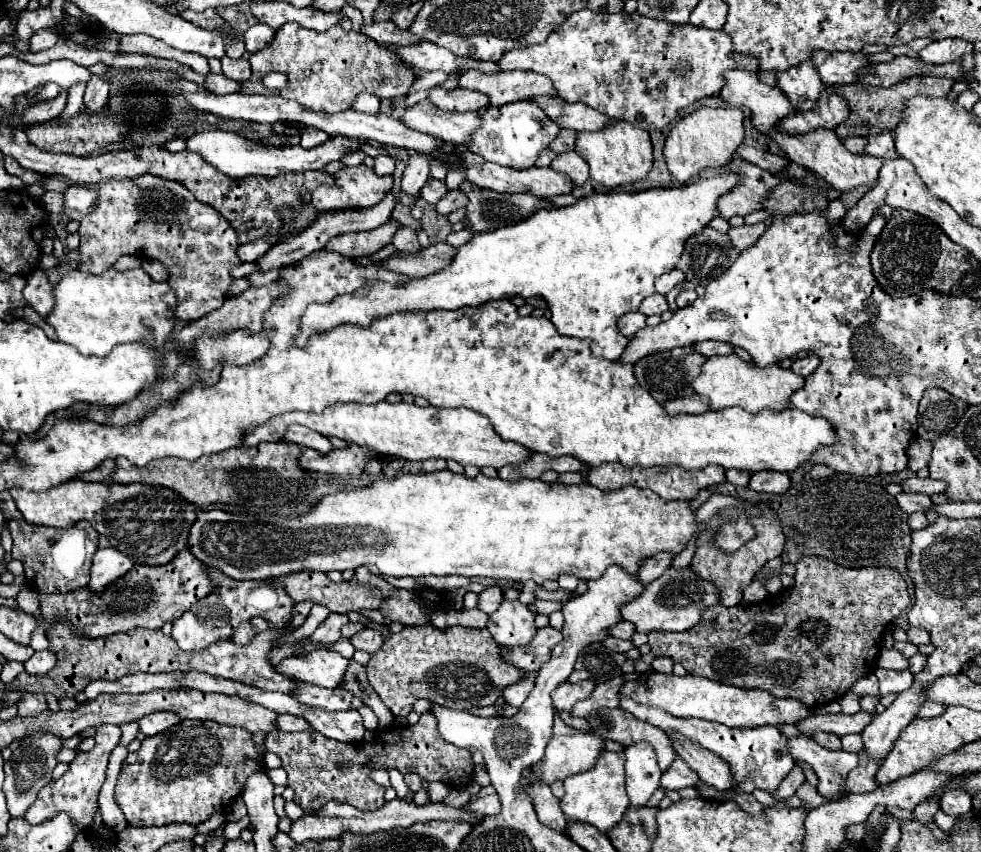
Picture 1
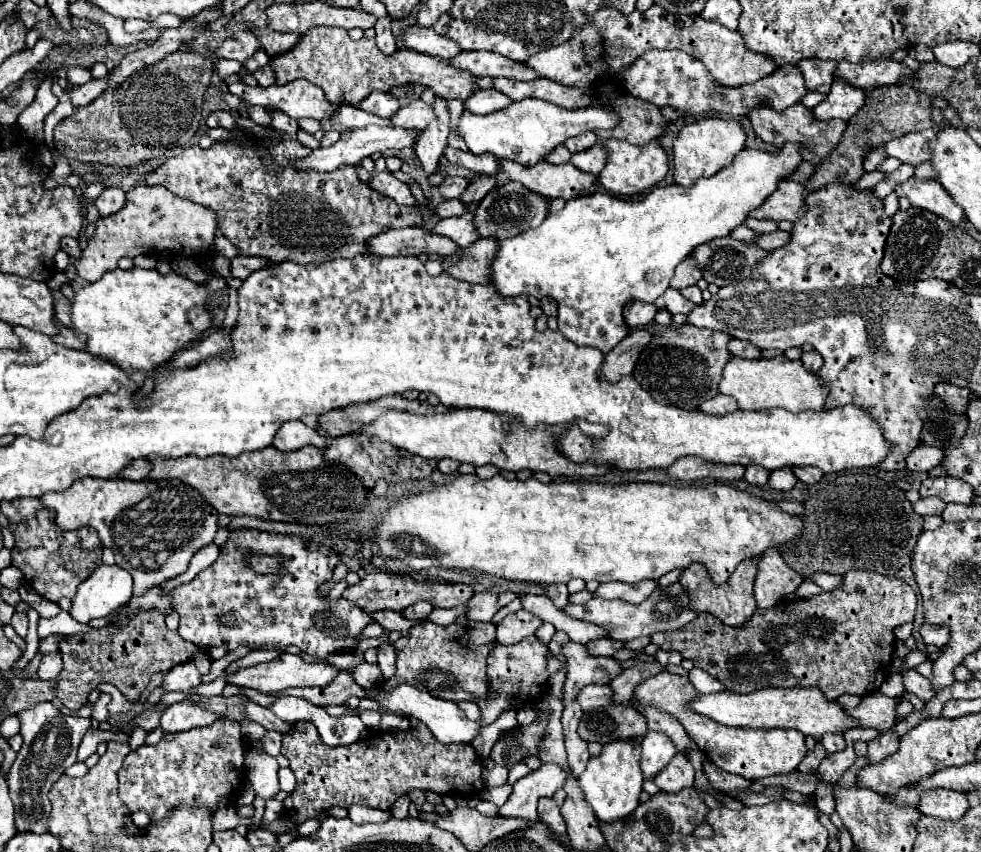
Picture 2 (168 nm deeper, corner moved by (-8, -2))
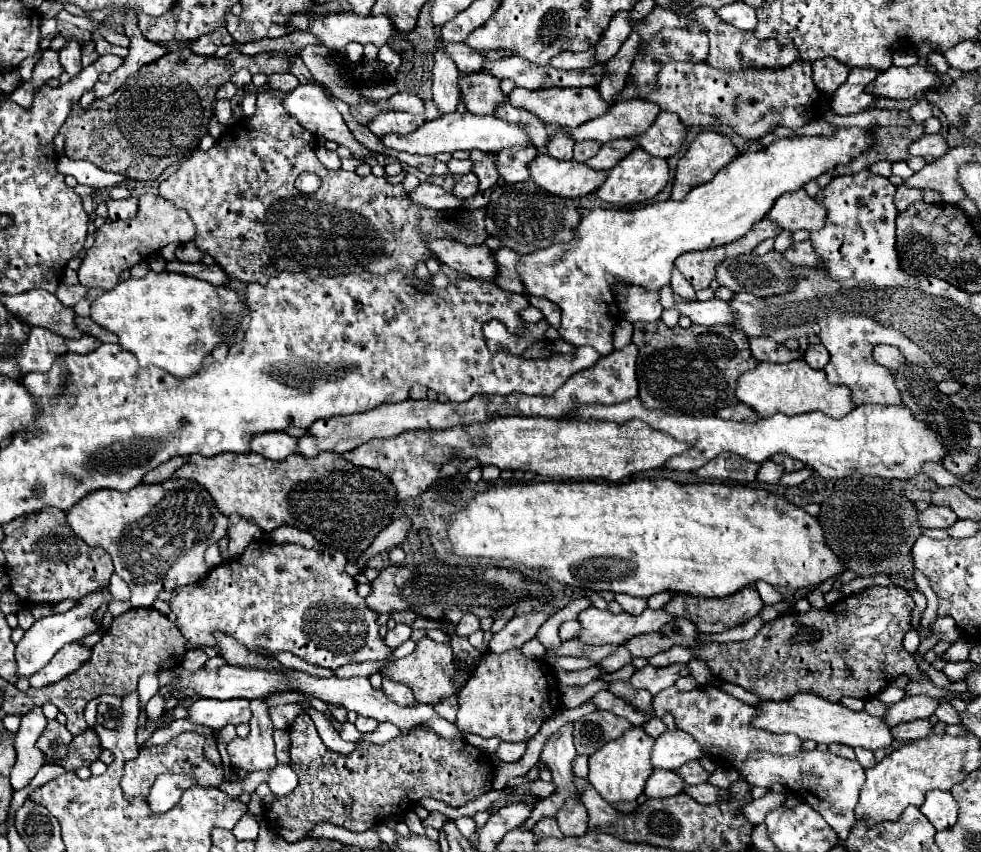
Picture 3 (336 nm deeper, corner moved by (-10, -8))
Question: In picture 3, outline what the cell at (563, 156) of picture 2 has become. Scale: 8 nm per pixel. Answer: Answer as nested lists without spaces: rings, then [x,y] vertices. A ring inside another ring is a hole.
[[[558,131],[550,141],[548,141],[548,155],[560,161],[570,161],[572,159],[572,149],[574,141],[568,137],[566,131]]]

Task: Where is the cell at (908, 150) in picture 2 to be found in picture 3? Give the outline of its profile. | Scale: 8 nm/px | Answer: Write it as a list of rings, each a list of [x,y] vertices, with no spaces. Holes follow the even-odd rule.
[[[940,133],[938,135],[924,135],[922,139],[918,139],[910,145],[910,155],[920,155],[920,157],[938,159],[946,151],[948,151],[948,143]]]

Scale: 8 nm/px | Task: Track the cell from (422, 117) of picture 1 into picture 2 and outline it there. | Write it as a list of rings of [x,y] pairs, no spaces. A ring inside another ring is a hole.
[[[414,101],[410,105],[404,105],[392,115],[392,123],[404,129],[418,129],[424,131],[432,121],[436,121],[434,107],[424,101]]]

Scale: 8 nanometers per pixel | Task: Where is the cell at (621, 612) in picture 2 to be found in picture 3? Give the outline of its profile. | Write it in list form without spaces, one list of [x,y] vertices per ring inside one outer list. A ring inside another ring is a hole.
[[[588,607],[578,615],[580,633],[578,639],[586,645],[622,645],[634,635],[652,633],[662,629],[672,617],[664,613],[664,609],[646,609],[642,615],[612,615],[608,609],[600,611],[596,607]]]

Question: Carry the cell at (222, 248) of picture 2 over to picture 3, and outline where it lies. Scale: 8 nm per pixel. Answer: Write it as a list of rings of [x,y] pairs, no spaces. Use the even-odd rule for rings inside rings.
[[[190,241],[190,243],[184,243],[184,245],[180,245],[178,249],[176,249],[176,259],[178,261],[184,261],[184,263],[198,263],[200,259],[202,259],[202,251],[198,251],[196,249],[196,245]]]

